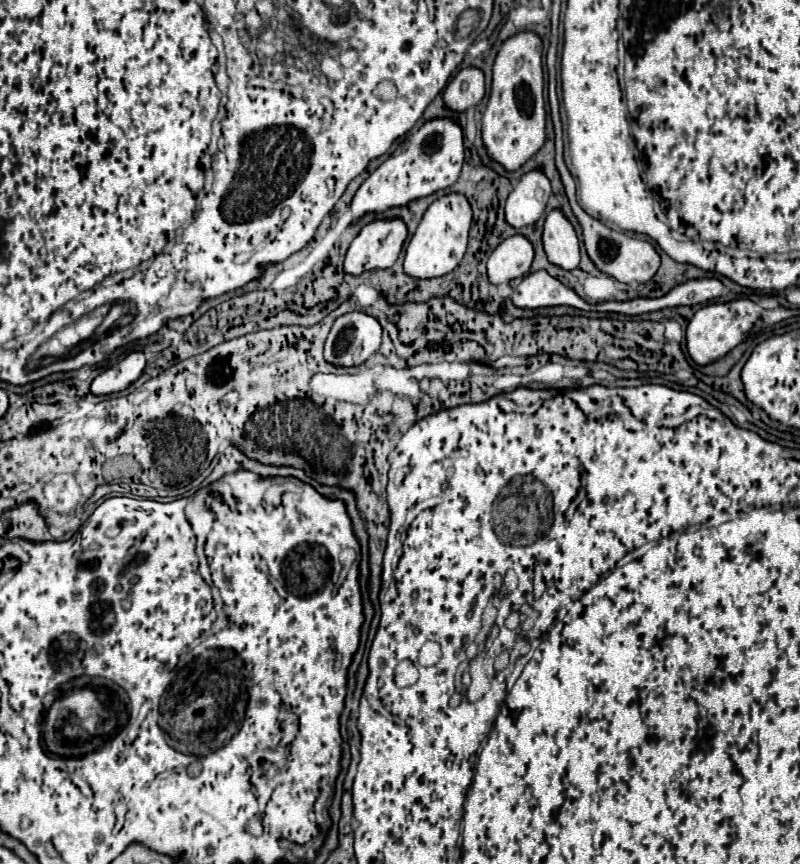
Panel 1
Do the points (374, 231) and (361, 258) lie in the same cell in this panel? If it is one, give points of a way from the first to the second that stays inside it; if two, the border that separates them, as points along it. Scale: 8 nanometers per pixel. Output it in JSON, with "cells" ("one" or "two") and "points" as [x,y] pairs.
{"cells":"one","points":[[365,245]]}

